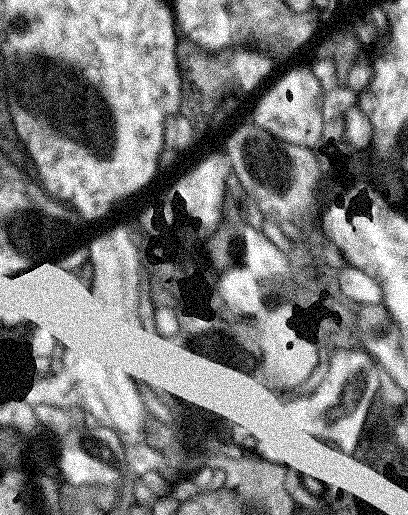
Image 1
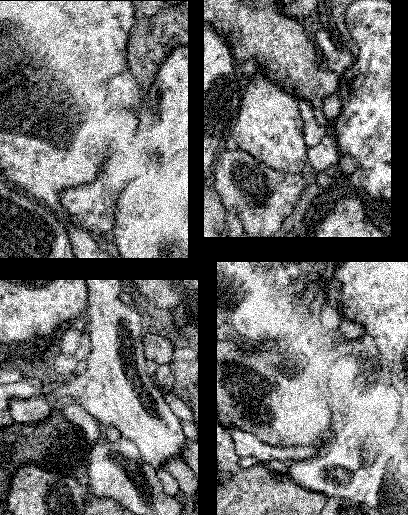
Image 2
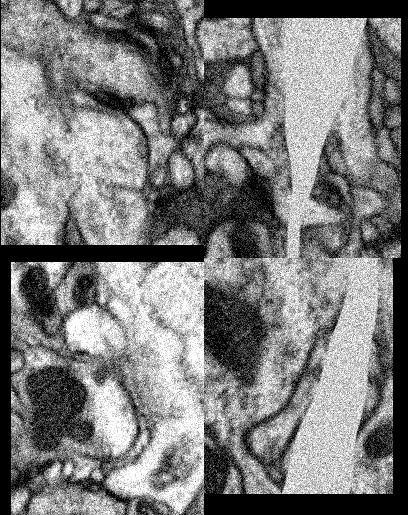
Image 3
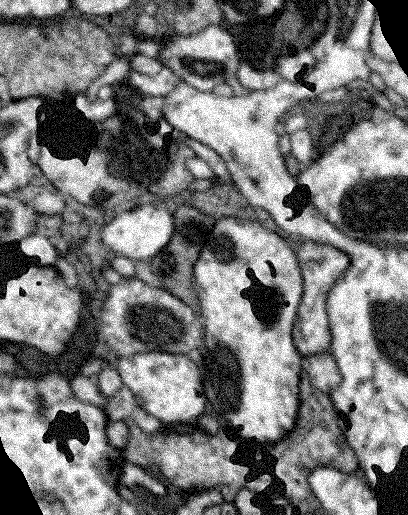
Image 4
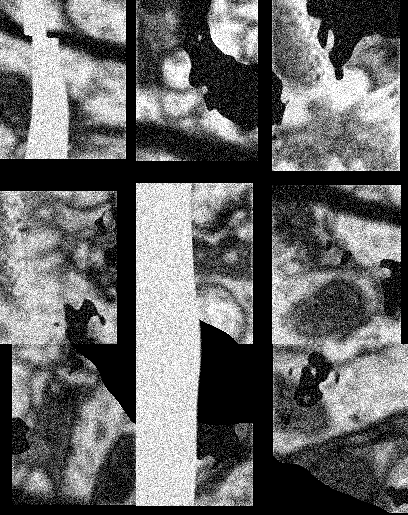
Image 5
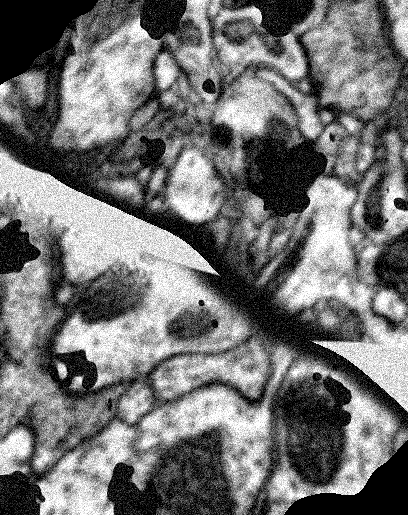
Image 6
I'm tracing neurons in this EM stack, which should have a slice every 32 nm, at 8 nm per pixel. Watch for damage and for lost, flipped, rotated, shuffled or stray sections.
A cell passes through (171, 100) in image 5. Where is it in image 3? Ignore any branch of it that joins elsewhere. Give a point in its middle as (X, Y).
(263, 167)

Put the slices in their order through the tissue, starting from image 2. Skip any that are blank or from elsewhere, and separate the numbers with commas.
2, 6, 4, 1, 3, 5

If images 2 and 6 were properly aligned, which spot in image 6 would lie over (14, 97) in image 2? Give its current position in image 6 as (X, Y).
(203, 512)

